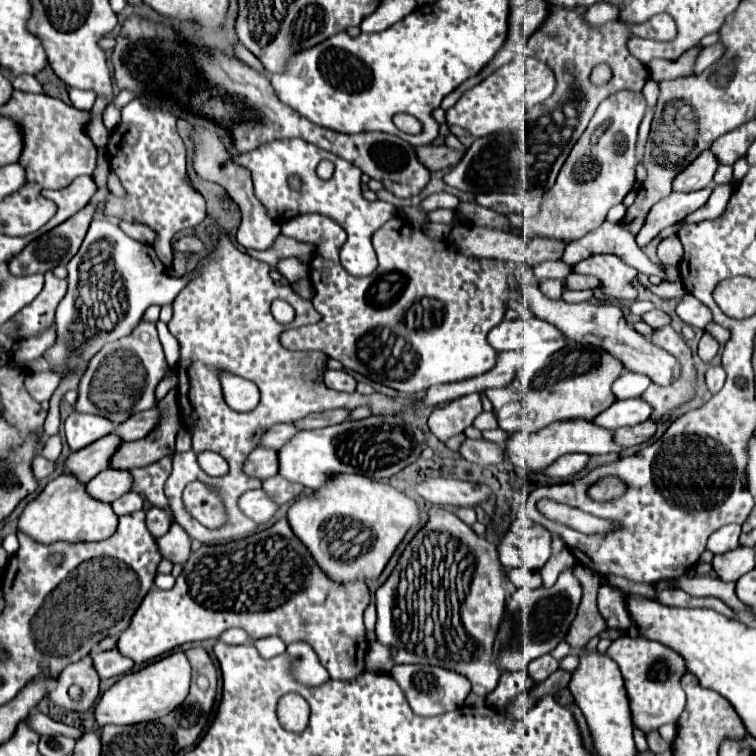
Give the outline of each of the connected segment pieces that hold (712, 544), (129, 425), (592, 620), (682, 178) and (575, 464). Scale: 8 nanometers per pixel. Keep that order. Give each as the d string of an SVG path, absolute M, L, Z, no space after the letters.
M723 525L721 529L717 529L707 543L707 549L717 553L725 553L731 551L735 547L739 547L739 535L741 535L741 525Z
M153 407L149 411L143 413L135 413L131 415L123 425L117 427L117 435L123 441L135 441L135 439L143 439L147 437L147 433L151 433L151 429L161 421L163 411L159 407Z
M577 565L573 571L575 571L575 577L583 585L583 599L581 599L577 617L573 619L571 629L565 639L573 649L579 649L579 647L587 645L589 639L603 633L607 629L607 625L603 623L601 613L597 609L597 589L601 585L601 579L595 577L595 573L591 569L585 569L581 565Z
M711 151L701 153L683 173L677 175L677 179L673 181L673 191L689 193L689 191L699 191L709 187L713 183L713 175L717 167L719 167L719 161L717 157L713 157Z
M569 453L569 455L563 455L559 457L547 471L545 475L547 477L553 477L553 479L569 479L573 477L575 473L583 471L589 463L589 455L583 455L583 453Z

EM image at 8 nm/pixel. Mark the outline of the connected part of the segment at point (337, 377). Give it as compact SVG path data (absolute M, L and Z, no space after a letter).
M325 371L325 385L335 389L335 391L343 391L343 393L351 393L357 387L357 381L353 375L349 375L347 371Z

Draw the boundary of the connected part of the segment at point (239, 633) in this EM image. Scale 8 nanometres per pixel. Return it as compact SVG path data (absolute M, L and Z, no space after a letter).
M229 629L219 639L225 641L225 643L229 643L229 645L243 645L243 643L251 641L251 637L247 637L247 633L243 629Z

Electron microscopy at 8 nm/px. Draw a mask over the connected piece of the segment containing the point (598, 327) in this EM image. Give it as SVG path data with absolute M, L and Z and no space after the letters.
M525 267L525 283L527 285L523 285L523 295L531 303L533 315L539 317L539 319L549 321L551 325L555 325L567 339L577 341L577 343L597 345L597 347L605 349L607 353L617 357L629 371L645 373L657 385L667 387L667 385L671 385L673 381L679 379L679 373L681 373L679 359L671 357L671 353L667 353L665 349L659 349L647 337L643 337L633 327L629 327L617 305L609 305L609 303L599 303L597 305L597 303L587 303L587 301L585 303L567 303L563 299L551 301L539 291L539 285L533 279L531 267Z

